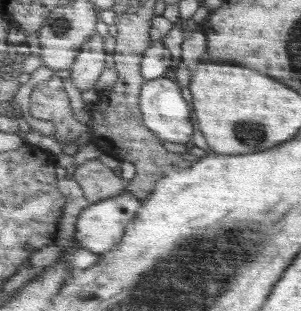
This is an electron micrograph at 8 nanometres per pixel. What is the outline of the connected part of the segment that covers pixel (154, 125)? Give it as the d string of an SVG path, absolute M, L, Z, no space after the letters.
M165 75L146 80L140 93L140 110L144 124L161 140L171 143L189 144L192 142L193 123L191 123L191 109L187 99L181 97L181 89Z

